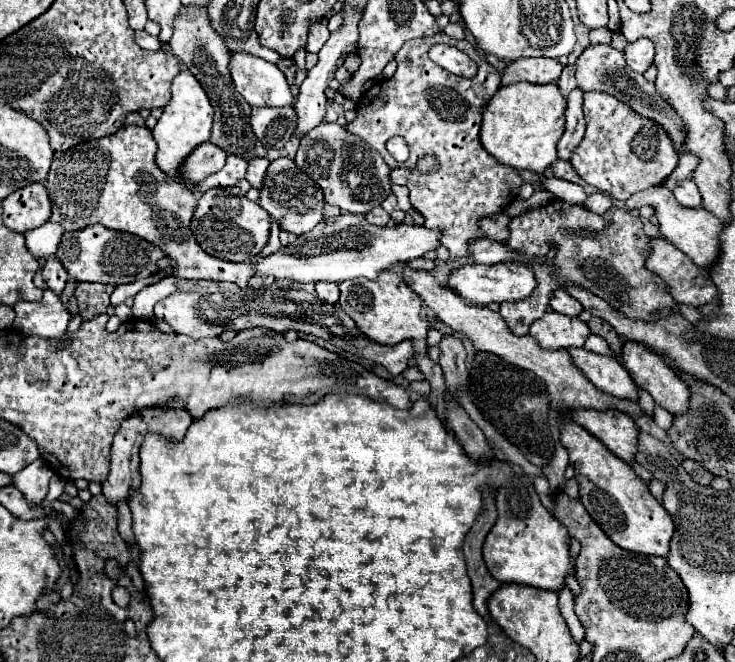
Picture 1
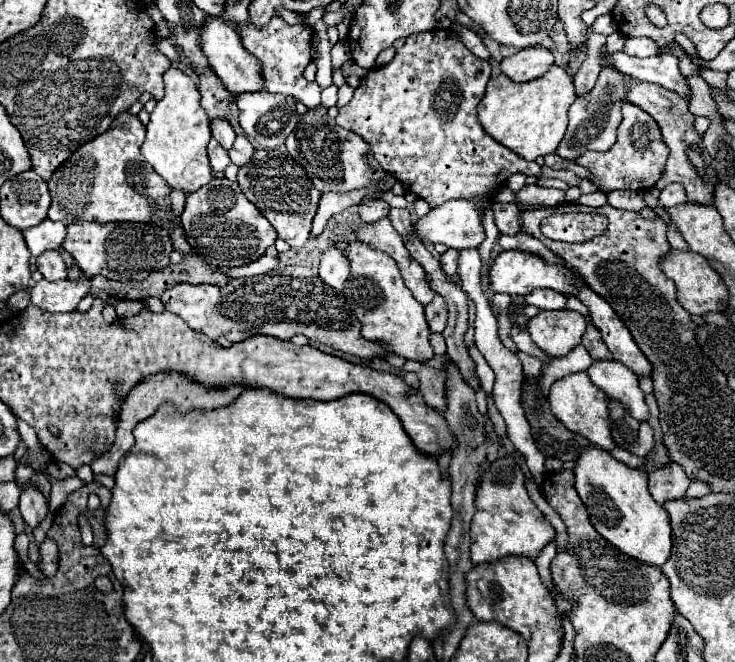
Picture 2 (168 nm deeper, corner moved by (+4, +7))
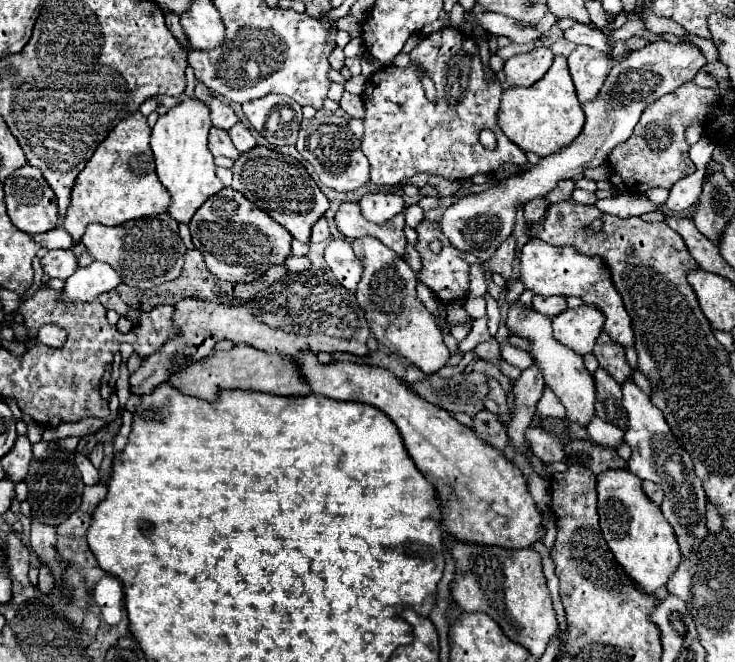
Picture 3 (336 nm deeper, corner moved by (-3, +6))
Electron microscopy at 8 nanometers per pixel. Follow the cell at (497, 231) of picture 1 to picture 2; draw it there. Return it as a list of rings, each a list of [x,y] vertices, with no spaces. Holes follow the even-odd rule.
[[[494,203],[494,217],[496,217],[496,227],[500,229],[502,235],[510,235],[510,233],[518,233],[520,231],[520,215],[522,215],[522,207],[516,203]]]

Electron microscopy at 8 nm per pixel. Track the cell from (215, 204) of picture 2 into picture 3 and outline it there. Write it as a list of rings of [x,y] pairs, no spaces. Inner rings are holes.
[[[223,188],[209,198],[191,218],[189,228],[211,274],[227,282],[251,282],[267,268],[281,264],[291,252],[289,232],[233,188]]]

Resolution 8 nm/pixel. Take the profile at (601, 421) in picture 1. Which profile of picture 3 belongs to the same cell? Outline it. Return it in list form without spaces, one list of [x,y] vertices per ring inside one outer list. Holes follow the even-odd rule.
[[[511,304],[509,306],[507,326],[509,326],[511,334],[517,334],[521,338],[529,338],[533,342],[531,356],[533,356],[535,364],[541,368],[541,372],[545,376],[545,384],[559,396],[561,404],[565,406],[565,410],[567,410],[565,418],[585,428],[595,418],[597,390],[595,390],[593,374],[583,366],[583,356],[579,356],[573,350],[561,346],[551,334],[551,318],[543,316],[543,314],[535,312],[535,310],[525,312],[517,304]]]

